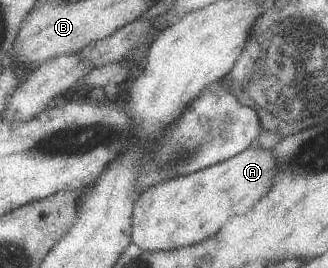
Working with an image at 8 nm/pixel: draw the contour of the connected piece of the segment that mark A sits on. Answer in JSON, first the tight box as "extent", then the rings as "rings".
{"extent":[132,146,277,250],"rings":[[[251,146],[241,154],[189,174],[147,188],[138,198],[134,210],[132,240],[143,250],[175,250],[199,244],[215,236],[229,218],[249,212],[273,186],[277,156],[273,149]]]}

